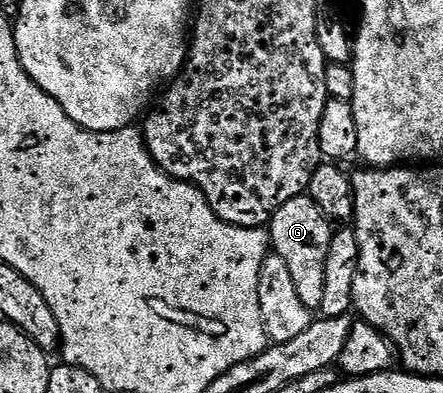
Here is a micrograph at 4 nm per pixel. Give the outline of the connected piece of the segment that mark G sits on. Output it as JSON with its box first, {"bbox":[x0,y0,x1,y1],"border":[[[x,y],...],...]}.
{"bbox":[269,196,333,312],"border":[[[300,196],[289,200],[289,204],[281,204],[277,212],[272,214],[269,223],[271,236],[270,249],[289,268],[289,276],[293,276],[293,284],[297,284],[297,294],[301,302],[312,312],[318,311],[325,300],[325,266],[329,260],[329,246],[333,233],[333,223],[325,217],[321,208],[309,196]]]}

